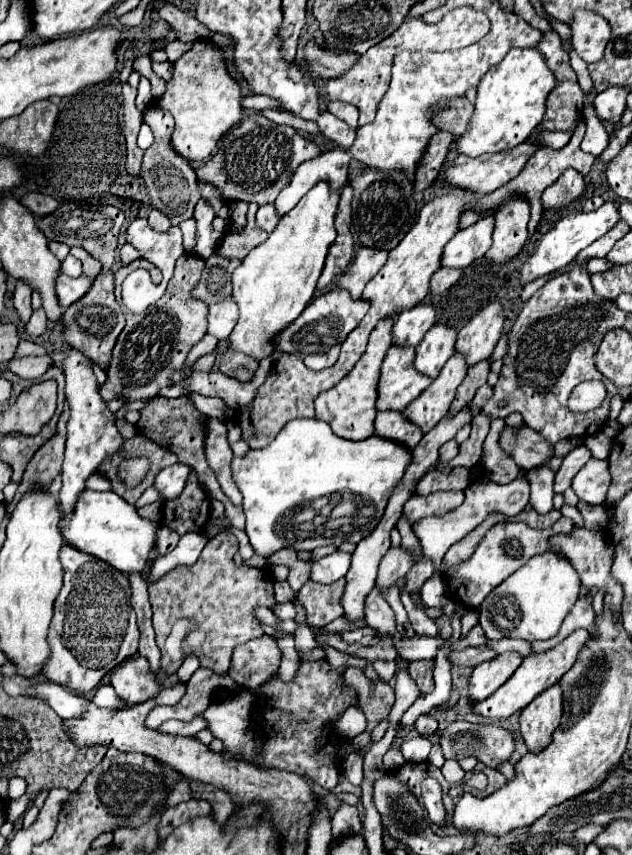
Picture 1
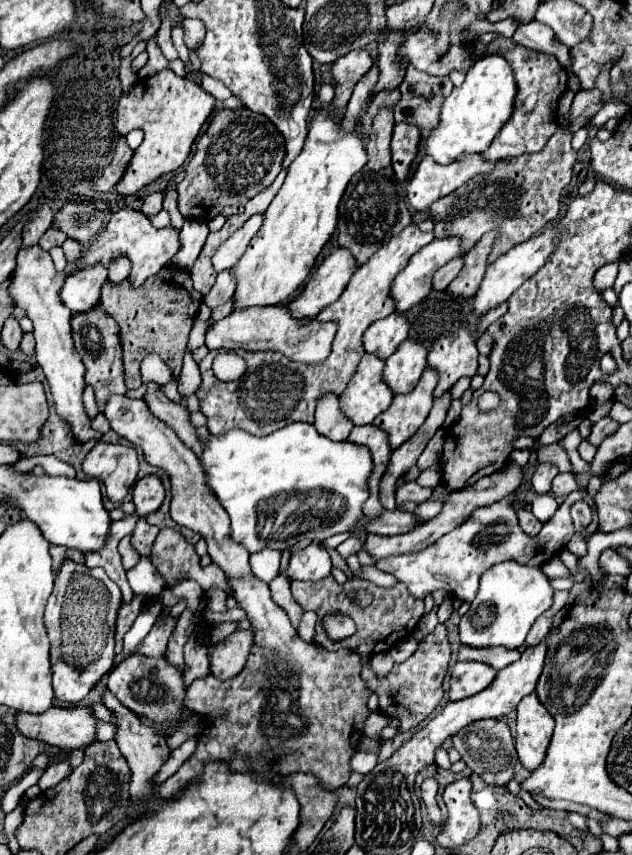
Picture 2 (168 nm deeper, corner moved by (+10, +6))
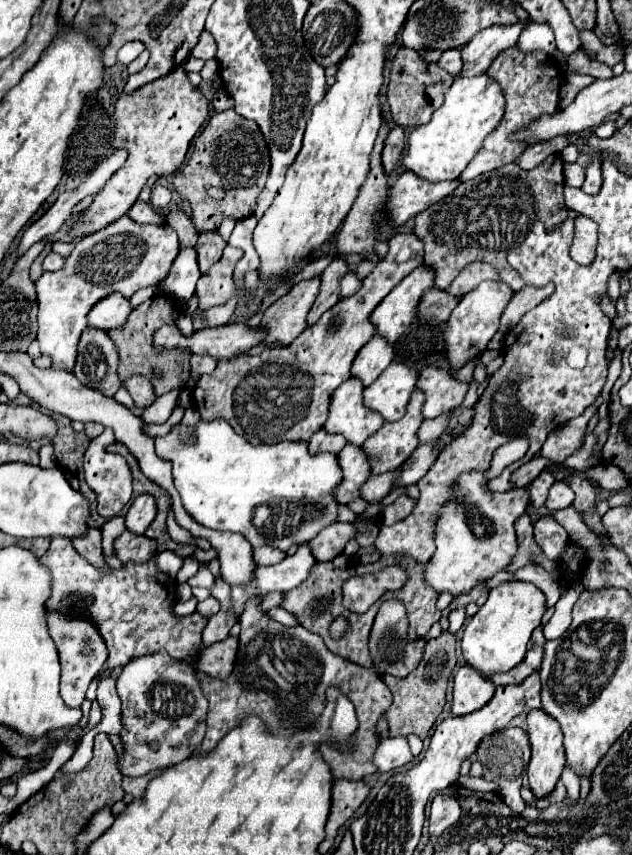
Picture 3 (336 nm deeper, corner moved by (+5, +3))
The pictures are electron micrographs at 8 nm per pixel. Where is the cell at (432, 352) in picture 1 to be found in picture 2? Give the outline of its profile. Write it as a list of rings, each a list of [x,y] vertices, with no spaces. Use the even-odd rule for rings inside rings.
[[[406,339],[386,361],[384,381],[398,393],[410,393],[428,365],[428,349],[418,339]]]

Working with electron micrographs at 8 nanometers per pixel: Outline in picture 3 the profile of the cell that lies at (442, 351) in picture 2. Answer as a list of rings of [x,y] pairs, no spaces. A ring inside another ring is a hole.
[[[427,366],[419,374],[417,390],[425,394],[423,404],[423,420],[437,418],[445,412],[451,412],[453,408],[461,406],[469,384],[463,384],[449,376],[447,368],[433,368]]]

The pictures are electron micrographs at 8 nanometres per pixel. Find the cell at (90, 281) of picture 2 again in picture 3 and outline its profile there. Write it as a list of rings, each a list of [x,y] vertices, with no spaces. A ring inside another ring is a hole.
[[[111,294],[97,302],[93,310],[89,312],[89,326],[99,328],[99,330],[113,330],[113,328],[123,328],[127,324],[127,318],[131,314],[129,300],[125,300],[121,294]]]

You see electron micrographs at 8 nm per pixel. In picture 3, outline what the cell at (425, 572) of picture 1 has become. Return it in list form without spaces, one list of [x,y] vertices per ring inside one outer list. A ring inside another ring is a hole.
[[[465,472],[457,478],[457,492],[447,500],[447,504],[437,512],[435,520],[435,556],[427,562],[425,570],[425,582],[435,588],[437,592],[451,592],[455,596],[467,594],[475,584],[493,578],[497,572],[505,570],[511,562],[511,558],[517,552],[517,536],[513,522],[525,512],[529,502],[529,490],[527,488],[515,488],[511,492],[489,492],[485,488],[487,474],[481,472]]]

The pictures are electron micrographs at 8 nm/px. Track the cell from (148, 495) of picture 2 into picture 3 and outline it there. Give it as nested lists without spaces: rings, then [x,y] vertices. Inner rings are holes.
[[[139,496],[133,500],[131,508],[125,514],[125,526],[131,534],[145,534],[147,526],[155,518],[155,500],[151,496]]]

